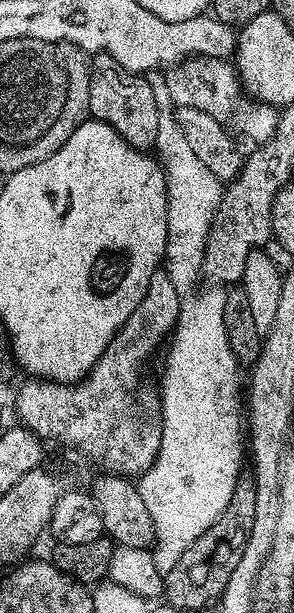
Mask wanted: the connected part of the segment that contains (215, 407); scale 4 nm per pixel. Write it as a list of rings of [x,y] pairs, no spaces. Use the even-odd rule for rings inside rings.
[[[162,71],[145,74],[145,79],[152,87],[152,95],[156,99],[156,107],[160,115],[160,128],[156,131],[156,143],[154,149],[159,161],[162,162],[162,170],[166,172],[166,202],[168,203],[168,239],[165,243],[165,255],[163,257],[163,266],[165,273],[172,279],[172,283],[177,287],[178,293],[182,295],[182,310],[178,316],[178,323],[172,333],[172,340],[169,342],[170,354],[166,357],[166,374],[162,377],[162,417],[160,416],[160,424],[162,427],[162,446],[156,455],[156,459],[150,464],[149,469],[137,478],[136,484],[140,495],[144,499],[144,507],[148,507],[148,515],[152,515],[154,520],[154,531],[159,538],[175,537],[176,540],[189,543],[200,539],[200,535],[204,535],[204,531],[208,531],[208,527],[212,527],[212,523],[216,523],[220,519],[220,515],[228,507],[228,503],[232,499],[234,489],[237,487],[242,469],[242,455],[244,459],[244,409],[238,406],[238,377],[234,374],[236,370],[236,362],[234,352],[230,349],[228,343],[228,331],[224,331],[224,303],[226,302],[226,293],[221,288],[210,287],[214,289],[206,289],[203,293],[198,293],[198,277],[203,276],[202,258],[206,251],[206,236],[211,229],[212,219],[215,217],[215,211],[218,210],[222,191],[223,182],[216,179],[216,175],[212,175],[212,171],[208,171],[208,167],[204,167],[204,162],[192,151],[192,146],[188,143],[188,135],[184,135],[184,127],[180,127],[178,115],[176,112],[176,104],[172,94],[170,94],[170,81],[167,74]]]

